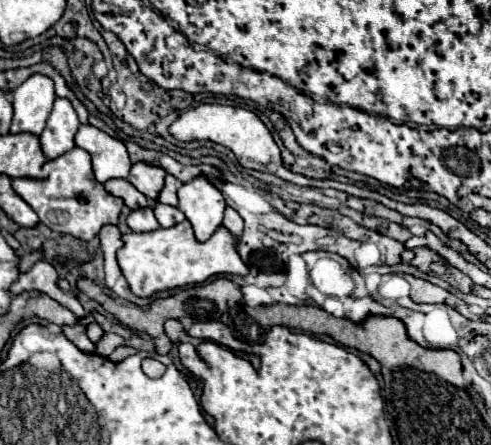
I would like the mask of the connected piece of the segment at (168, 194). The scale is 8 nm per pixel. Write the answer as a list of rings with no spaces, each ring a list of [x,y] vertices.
[[[167,175],[165,177],[165,185],[157,197],[159,203],[167,203],[167,205],[177,205],[177,189],[181,187],[181,183],[173,177],[173,175]]]

